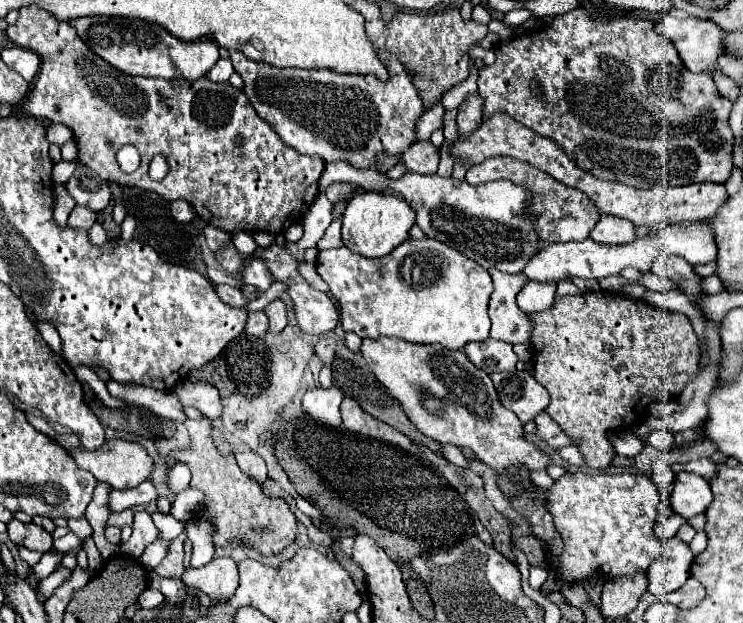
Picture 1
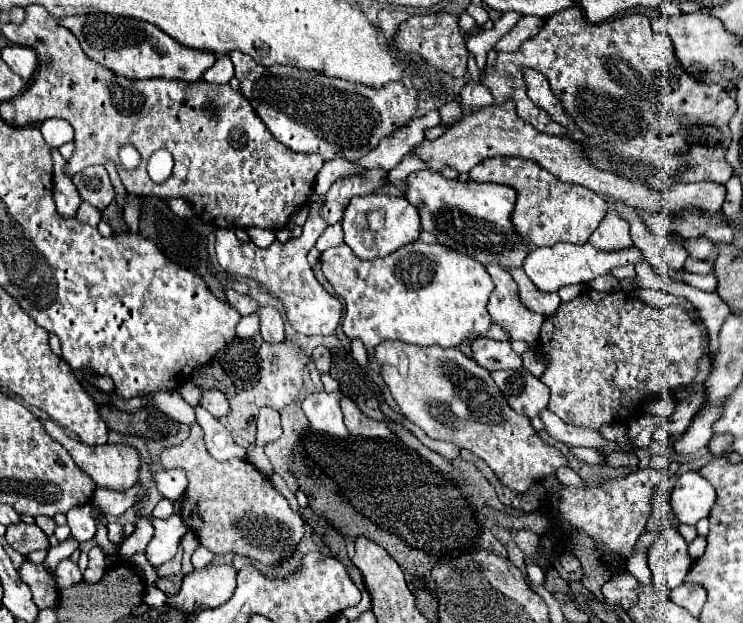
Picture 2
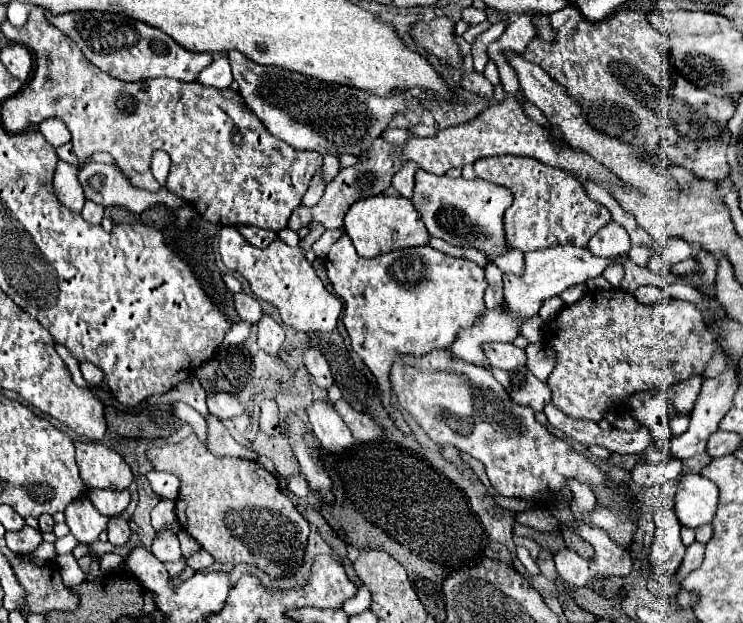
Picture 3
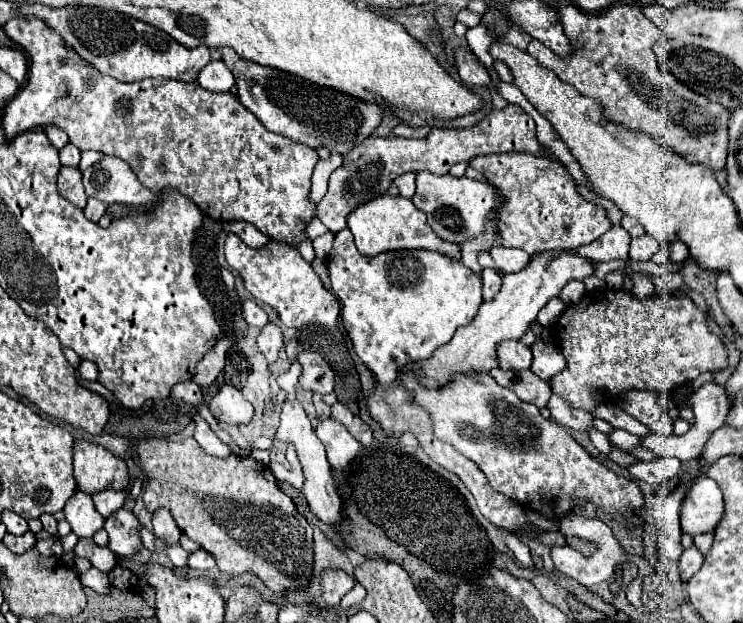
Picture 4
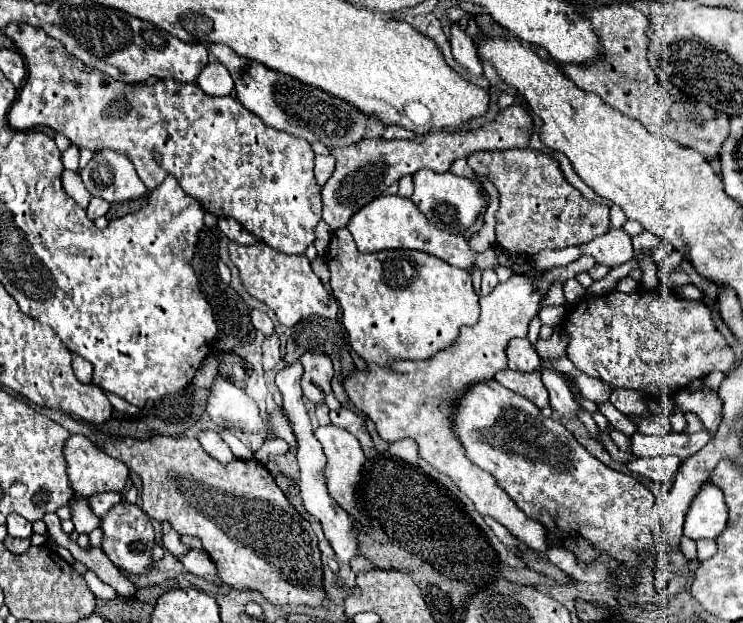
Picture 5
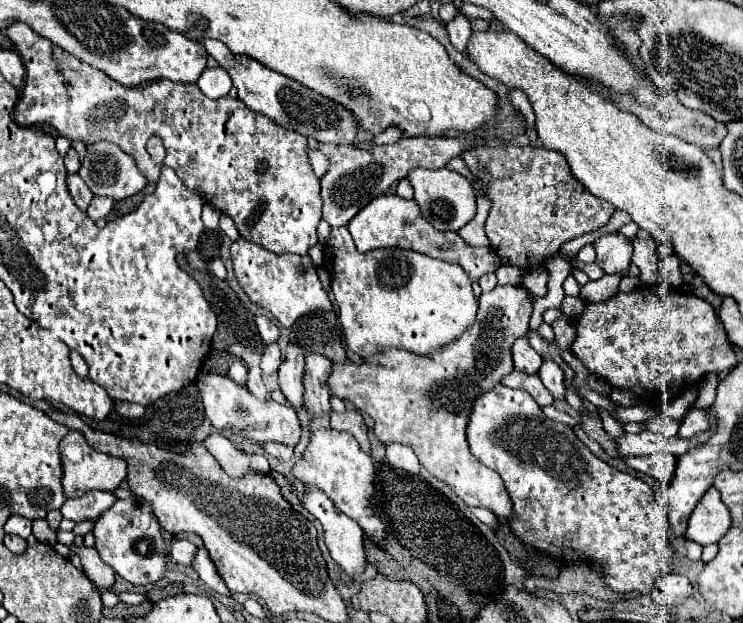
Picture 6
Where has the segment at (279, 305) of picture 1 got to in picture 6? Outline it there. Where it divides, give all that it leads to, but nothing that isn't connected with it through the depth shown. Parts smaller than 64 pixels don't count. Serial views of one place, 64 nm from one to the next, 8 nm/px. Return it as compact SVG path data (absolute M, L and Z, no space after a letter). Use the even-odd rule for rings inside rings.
M276 342L268 344L264 354L262 354L262 364L260 364L262 366L262 374L274 374L278 370L280 362L282 362L282 356L280 356L278 344Z

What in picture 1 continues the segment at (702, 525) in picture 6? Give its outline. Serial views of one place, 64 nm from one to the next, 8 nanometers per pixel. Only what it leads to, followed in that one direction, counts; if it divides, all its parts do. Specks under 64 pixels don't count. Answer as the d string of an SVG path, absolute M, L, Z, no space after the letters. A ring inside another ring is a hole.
M686 470L674 476L672 508L676 514L684 516L686 520L690 520L696 514L702 514L712 502L712 498L714 496L712 496L710 484L704 478Z

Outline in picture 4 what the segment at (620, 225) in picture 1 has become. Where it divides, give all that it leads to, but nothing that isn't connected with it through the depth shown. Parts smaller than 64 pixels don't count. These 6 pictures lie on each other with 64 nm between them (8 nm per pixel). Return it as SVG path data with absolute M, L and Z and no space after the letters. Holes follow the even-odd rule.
M612 226L600 238L590 242L588 246L580 246L574 252L582 254L594 262L606 262L614 258L628 258L630 234L622 226Z

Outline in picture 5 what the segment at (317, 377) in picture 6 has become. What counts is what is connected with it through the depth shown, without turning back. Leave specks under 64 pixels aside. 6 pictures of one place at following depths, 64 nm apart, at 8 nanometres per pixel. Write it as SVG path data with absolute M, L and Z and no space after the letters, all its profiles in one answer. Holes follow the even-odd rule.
M312 352L302 354L300 362L304 366L304 374L302 374L304 396L314 404L324 402L324 396L332 392L330 388L330 382L334 376L332 362L326 356L312 354Z

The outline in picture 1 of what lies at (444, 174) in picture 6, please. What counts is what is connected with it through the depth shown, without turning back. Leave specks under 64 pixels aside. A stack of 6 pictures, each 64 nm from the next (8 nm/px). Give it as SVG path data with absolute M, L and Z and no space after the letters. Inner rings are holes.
M326 164L326 170L320 176L320 192L336 180L354 182L364 186L367 191L382 192L386 189L396 190L404 200L416 210L416 224L428 238L444 242L456 248L460 254L478 262L482 268L498 268L500 272L516 274L522 272L528 264L528 258L536 250L544 248L532 218L528 218L528 206L532 206L532 194L528 190L508 182L484 182L480 186L470 186L466 180L442 178L438 174L424 176L408 172L400 180L390 181L383 173L376 170L358 170L348 164Z

